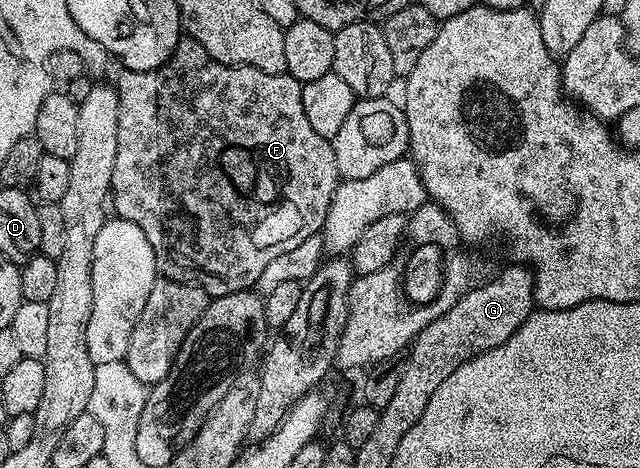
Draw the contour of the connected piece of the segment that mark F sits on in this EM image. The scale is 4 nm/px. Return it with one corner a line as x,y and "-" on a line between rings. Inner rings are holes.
187,36
181,37
168,62
160,69
150,72
124,70
121,75
114,82
118,96
118,152
114,156
110,201
116,209
115,217
130,220
130,224
138,224
138,228
146,232
146,240
150,240
150,248
154,248
157,263
163,267
163,277
176,282
195,282
212,298
221,298
230,292
255,287
269,263
297,248
307,237
314,237
323,231
326,212
341,176
331,141
318,136
318,132
310,128
310,120
306,120
299,80
287,72
271,74
253,66
227,66
224,62
213,62
202,44

